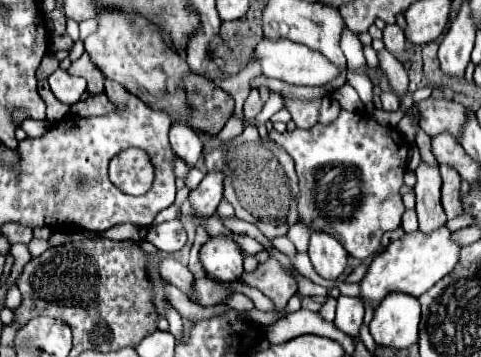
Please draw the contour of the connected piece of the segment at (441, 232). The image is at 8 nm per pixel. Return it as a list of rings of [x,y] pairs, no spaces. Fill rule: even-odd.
[[[443,224],[441,228],[433,230],[431,234],[425,234],[421,230],[405,232],[399,240],[393,240],[385,252],[377,254],[361,280],[361,300],[369,300],[375,308],[381,298],[389,292],[405,292],[411,296],[421,296],[427,292],[433,284],[437,284],[445,274],[449,274],[455,264],[459,262],[461,246],[451,238],[451,230]]]

